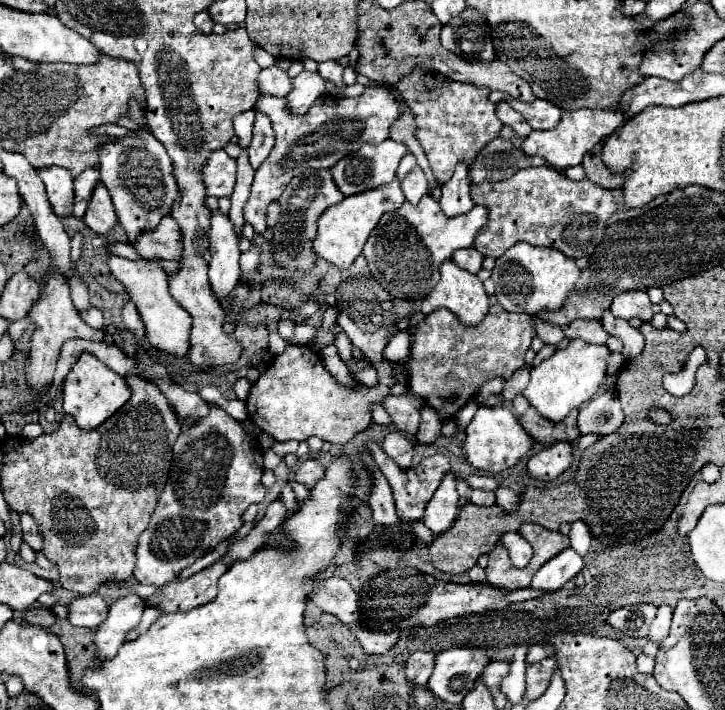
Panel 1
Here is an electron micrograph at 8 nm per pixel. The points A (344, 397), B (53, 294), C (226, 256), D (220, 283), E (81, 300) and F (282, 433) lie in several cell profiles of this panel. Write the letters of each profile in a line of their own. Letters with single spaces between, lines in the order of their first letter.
A F
B
C D
E

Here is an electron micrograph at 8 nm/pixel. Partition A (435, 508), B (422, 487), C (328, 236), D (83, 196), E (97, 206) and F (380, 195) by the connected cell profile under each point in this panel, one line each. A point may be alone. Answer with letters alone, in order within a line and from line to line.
A
B
C F
D
E

